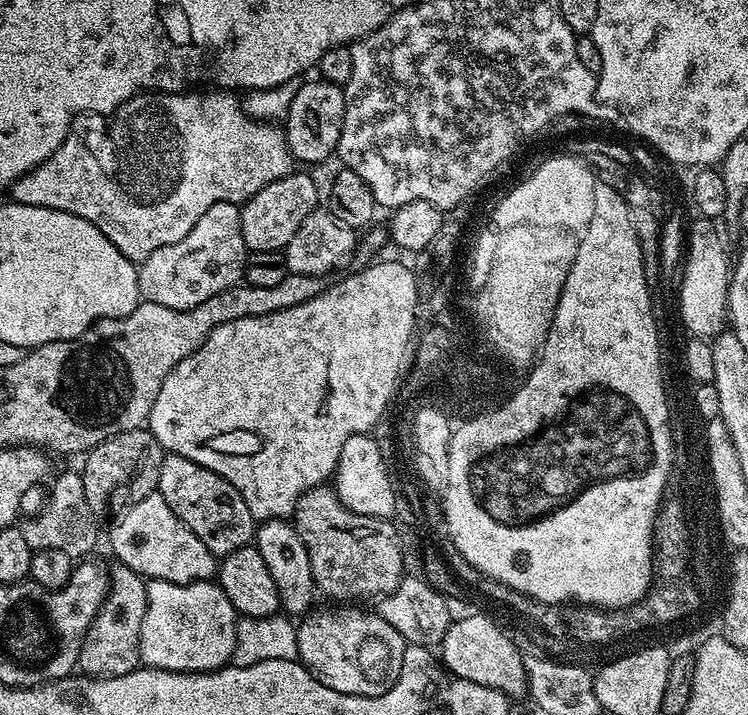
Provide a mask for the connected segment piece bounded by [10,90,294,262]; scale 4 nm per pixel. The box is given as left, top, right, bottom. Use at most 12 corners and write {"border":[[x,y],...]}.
{"border":[[231,91],[72,121],[12,185],[126,259],[294,171]]}

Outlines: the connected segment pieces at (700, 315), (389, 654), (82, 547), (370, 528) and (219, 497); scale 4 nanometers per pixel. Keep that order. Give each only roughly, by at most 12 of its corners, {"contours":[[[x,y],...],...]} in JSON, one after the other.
{"contours":[[[708,218],[688,232],[680,320],[712,338],[728,314],[728,260]],[[360,606],[309,611],[298,659],[330,690],[381,696],[406,641]],[[64,472],[19,525],[26,546],[93,555],[102,528],[84,477]],[[335,487],[294,513],[317,593],[385,596],[406,575],[391,519],[346,510]],[[168,454],[156,488],[217,558],[258,522],[226,478]]]}

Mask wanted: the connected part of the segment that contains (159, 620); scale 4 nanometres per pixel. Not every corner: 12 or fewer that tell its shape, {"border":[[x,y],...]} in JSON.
{"border":[[148,580],[139,663],[215,672],[238,613],[219,583]]}

